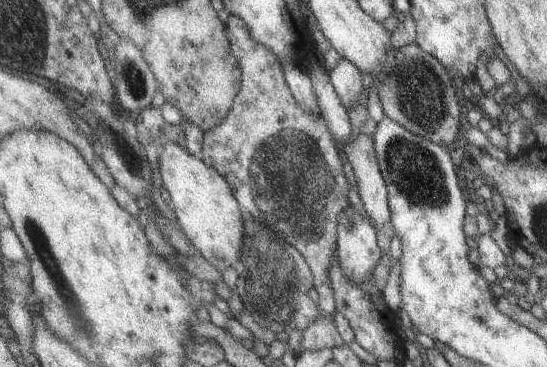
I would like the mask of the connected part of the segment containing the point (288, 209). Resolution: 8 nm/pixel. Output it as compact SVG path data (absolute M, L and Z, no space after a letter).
M228 16L225 36L239 67L239 90L221 123L203 133L197 156L229 185L241 213L249 213L257 223L279 234L307 263L312 287L318 295L315 305L319 317L302 328L301 351L341 346L344 341L332 322L335 307L327 277L331 257L336 253L337 215L348 205L348 183L343 175L337 141L327 131L319 114L307 113L297 105L273 53L249 37L239 17Z

